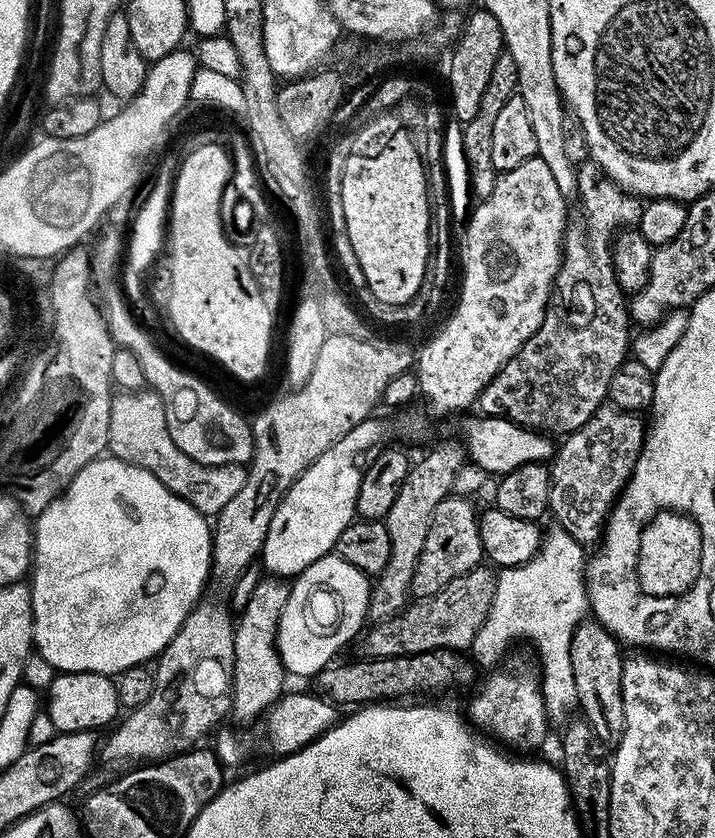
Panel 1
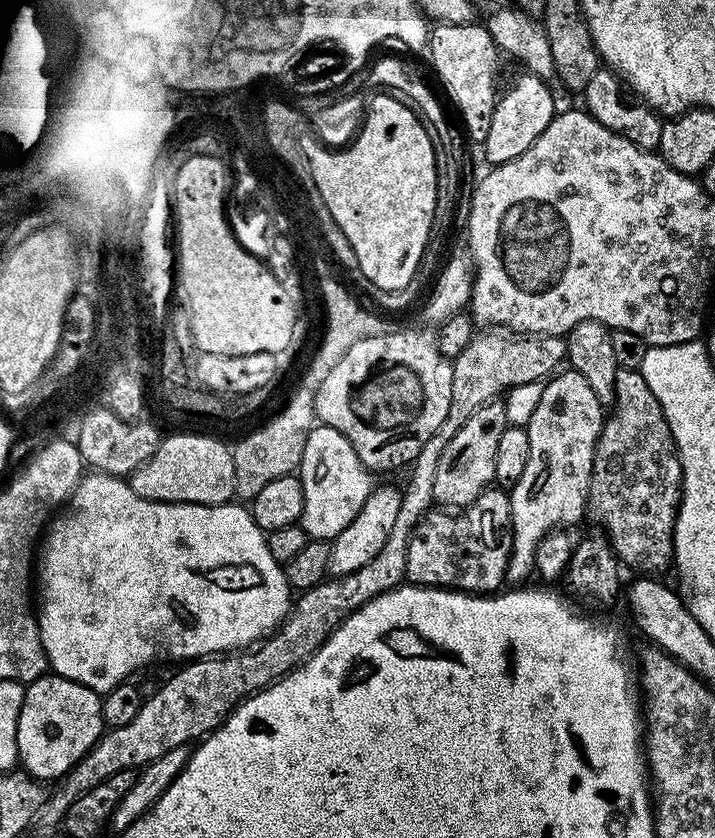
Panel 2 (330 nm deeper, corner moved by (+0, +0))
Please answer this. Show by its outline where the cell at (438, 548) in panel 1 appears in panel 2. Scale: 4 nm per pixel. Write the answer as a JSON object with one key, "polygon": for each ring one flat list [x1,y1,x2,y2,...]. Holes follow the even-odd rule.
{"polygon":[[503,399,492,400,482,410,474,410,474,415,450,438,438,471,434,474,434,501,441,509,461,510,479,498,494,481,494,454,498,450,498,438,502,430,509,427,507,406]]}

